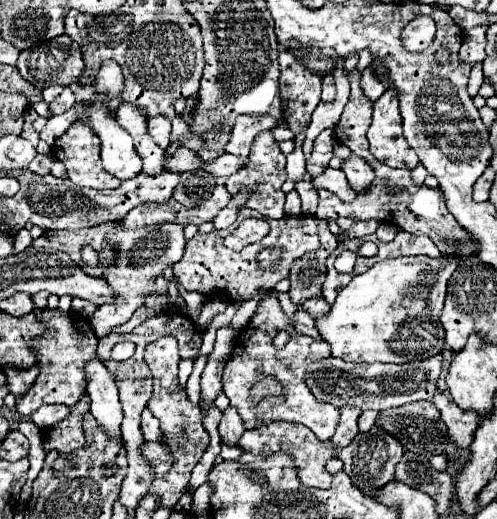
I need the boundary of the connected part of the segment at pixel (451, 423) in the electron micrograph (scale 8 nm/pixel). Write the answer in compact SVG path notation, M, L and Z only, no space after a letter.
M435 389L433 405L439 409L441 421L447 425L449 437L457 443L459 449L467 449L473 441L473 433L477 429L479 415L473 411L459 409L459 405L455 405L455 401L445 397L439 389Z

